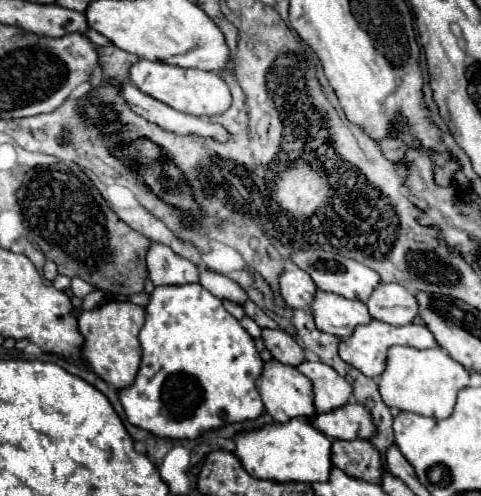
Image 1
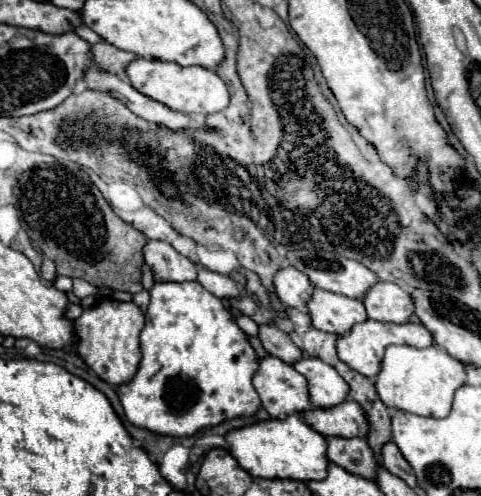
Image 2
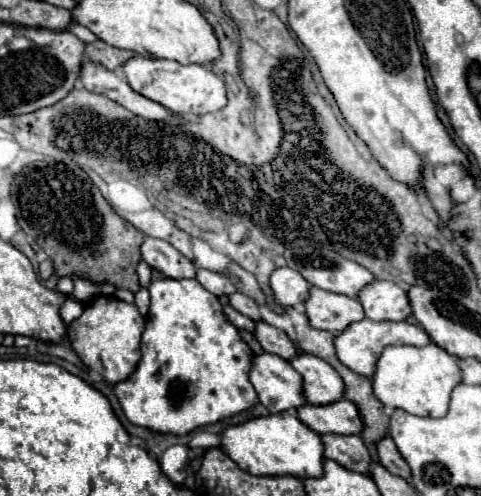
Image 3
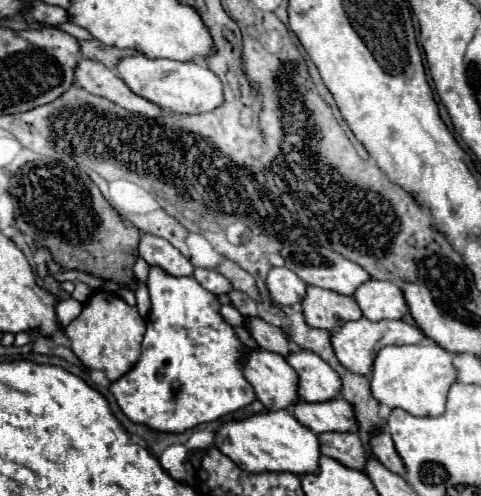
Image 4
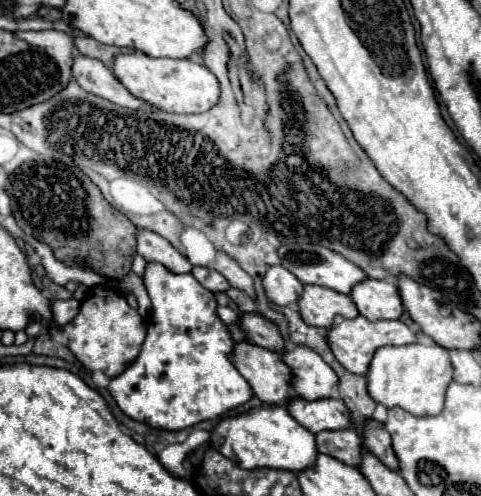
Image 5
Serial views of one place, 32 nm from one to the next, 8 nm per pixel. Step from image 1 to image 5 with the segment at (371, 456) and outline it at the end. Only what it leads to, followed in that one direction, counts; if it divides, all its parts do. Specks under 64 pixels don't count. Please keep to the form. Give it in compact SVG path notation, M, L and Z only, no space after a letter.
M352 428L344 430L324 430L316 434L316 446L318 452L334 456L336 460L356 466L360 462L360 452L362 452L362 442Z

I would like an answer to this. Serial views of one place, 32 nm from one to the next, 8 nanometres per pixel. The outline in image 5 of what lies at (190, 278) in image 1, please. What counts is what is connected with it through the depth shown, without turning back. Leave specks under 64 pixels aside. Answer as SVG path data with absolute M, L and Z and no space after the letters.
M138 228L136 230L136 250L140 256L144 256L148 262L160 262L172 272L190 272L192 264L182 256L168 240L164 240L160 234Z

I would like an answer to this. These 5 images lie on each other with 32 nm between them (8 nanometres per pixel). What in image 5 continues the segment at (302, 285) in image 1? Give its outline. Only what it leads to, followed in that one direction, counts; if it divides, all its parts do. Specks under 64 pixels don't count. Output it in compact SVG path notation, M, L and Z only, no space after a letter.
M270 266L262 278L262 286L268 300L278 306L288 306L302 294L302 282L284 266Z

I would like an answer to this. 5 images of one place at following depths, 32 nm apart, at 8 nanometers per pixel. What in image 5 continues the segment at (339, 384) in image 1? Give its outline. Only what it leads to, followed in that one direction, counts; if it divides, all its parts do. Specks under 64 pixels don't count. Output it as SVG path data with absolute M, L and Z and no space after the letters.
M294 346L292 350L284 350L282 354L284 364L288 364L288 368L292 370L292 392L304 400L318 400L318 398L328 398L330 390L338 384L338 378L334 374L334 370L320 358L320 354L316 354L312 348L308 346Z

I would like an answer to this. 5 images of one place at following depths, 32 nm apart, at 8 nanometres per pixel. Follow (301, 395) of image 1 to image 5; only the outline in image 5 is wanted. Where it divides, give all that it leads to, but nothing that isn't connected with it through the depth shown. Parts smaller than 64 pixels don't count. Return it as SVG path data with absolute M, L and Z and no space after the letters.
M240 340L234 344L230 360L264 404L282 406L292 398L292 374L290 368L282 362L280 354L260 348L248 340Z

